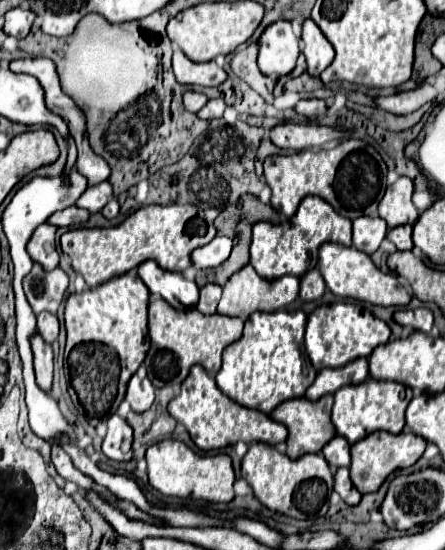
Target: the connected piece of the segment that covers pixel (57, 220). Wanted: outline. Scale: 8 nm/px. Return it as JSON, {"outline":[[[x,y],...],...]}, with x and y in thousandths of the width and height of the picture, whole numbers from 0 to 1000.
{"outline":[[[155,376],[142,384],[119,387],[119,395],[110,395],[110,409],[124,413],[155,413],[155,409],[173,409],[173,405],[191,405],[200,398],[200,384],[178,380],[178,376]]]}

